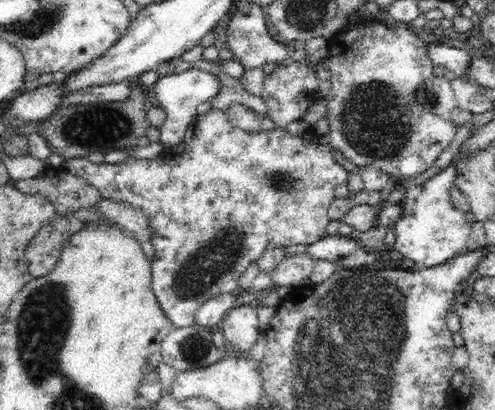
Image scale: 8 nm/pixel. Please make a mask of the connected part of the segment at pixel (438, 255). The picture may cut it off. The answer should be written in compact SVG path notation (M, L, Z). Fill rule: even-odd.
M457 157L424 184L406 187L400 206L399 220L391 227L396 234L393 249L412 260L419 268L439 266L466 250L471 223L465 213L451 203L450 190L455 185Z

